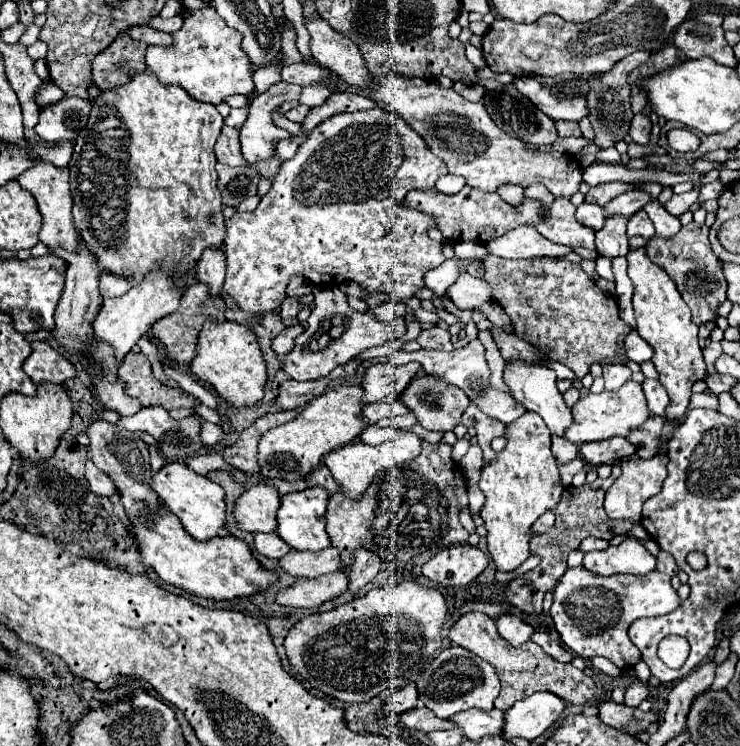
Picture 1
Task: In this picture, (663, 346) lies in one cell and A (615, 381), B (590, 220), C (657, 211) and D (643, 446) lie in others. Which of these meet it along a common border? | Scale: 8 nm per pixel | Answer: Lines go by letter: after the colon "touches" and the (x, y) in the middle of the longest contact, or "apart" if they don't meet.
A: apart
B: apart
C: apart
D: touches (662, 429)

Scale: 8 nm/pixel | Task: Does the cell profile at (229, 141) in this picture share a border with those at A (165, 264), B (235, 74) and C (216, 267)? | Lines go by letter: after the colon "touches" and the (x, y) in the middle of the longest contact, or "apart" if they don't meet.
A: touches (215, 143)
B: apart
C: apart

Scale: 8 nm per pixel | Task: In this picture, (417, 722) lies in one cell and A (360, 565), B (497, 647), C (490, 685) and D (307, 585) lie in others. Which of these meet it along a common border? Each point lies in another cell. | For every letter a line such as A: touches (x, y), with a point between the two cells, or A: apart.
A: apart
B: apart
C: touches (433, 713)
D: apart

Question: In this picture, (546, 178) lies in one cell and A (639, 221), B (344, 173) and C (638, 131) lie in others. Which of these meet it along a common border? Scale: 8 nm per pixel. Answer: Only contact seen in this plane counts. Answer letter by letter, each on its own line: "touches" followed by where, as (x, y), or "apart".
A: apart
B: touches (417, 134)
C: apart

